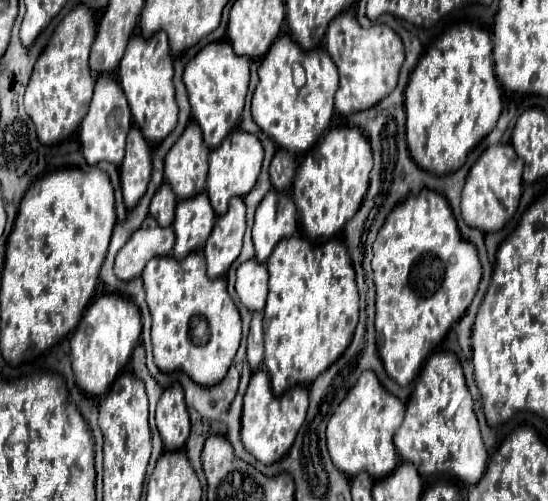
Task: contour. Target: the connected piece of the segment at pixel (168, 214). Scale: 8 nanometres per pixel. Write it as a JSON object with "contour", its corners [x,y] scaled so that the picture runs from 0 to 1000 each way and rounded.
{"contour":[[[297,367],[297,371],[286,379],[286,387],[283,387],[279,403],[276,403],[272,423],[276,423],[276,431],[290,443],[290,451],[312,451],[312,447],[316,447],[319,411],[323,411],[323,395],[319,395],[312,371]]]}

